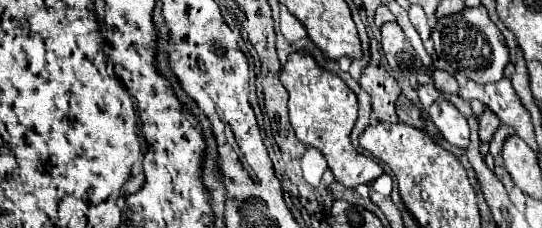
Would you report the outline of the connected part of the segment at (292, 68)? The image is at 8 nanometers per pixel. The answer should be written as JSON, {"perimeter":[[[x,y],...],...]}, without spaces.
{"perimeter":[[[296,51],[288,57],[280,73],[280,81],[290,93],[288,111],[296,137],[304,145],[316,147],[326,157],[336,181],[344,187],[356,187],[370,183],[384,173],[374,159],[358,153],[350,141],[350,133],[358,119],[358,101],[354,91],[338,75],[322,69],[308,51]]]}

